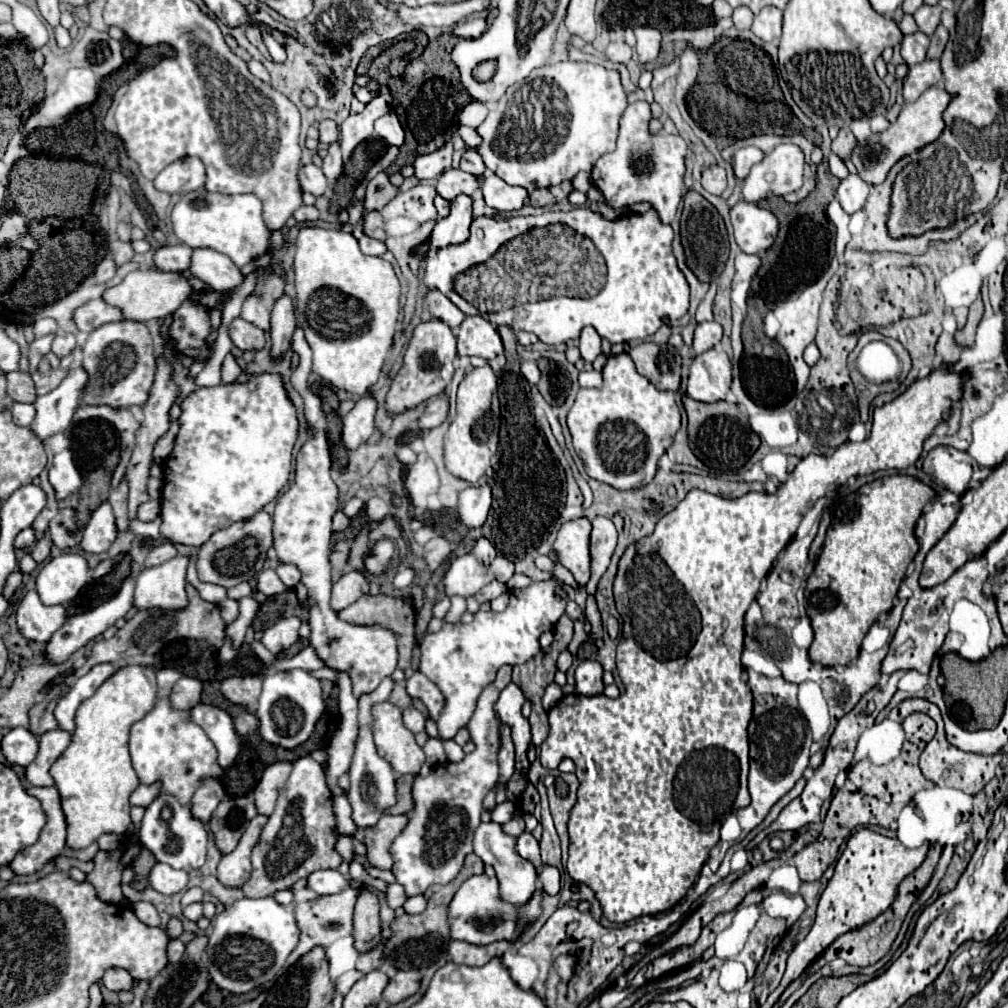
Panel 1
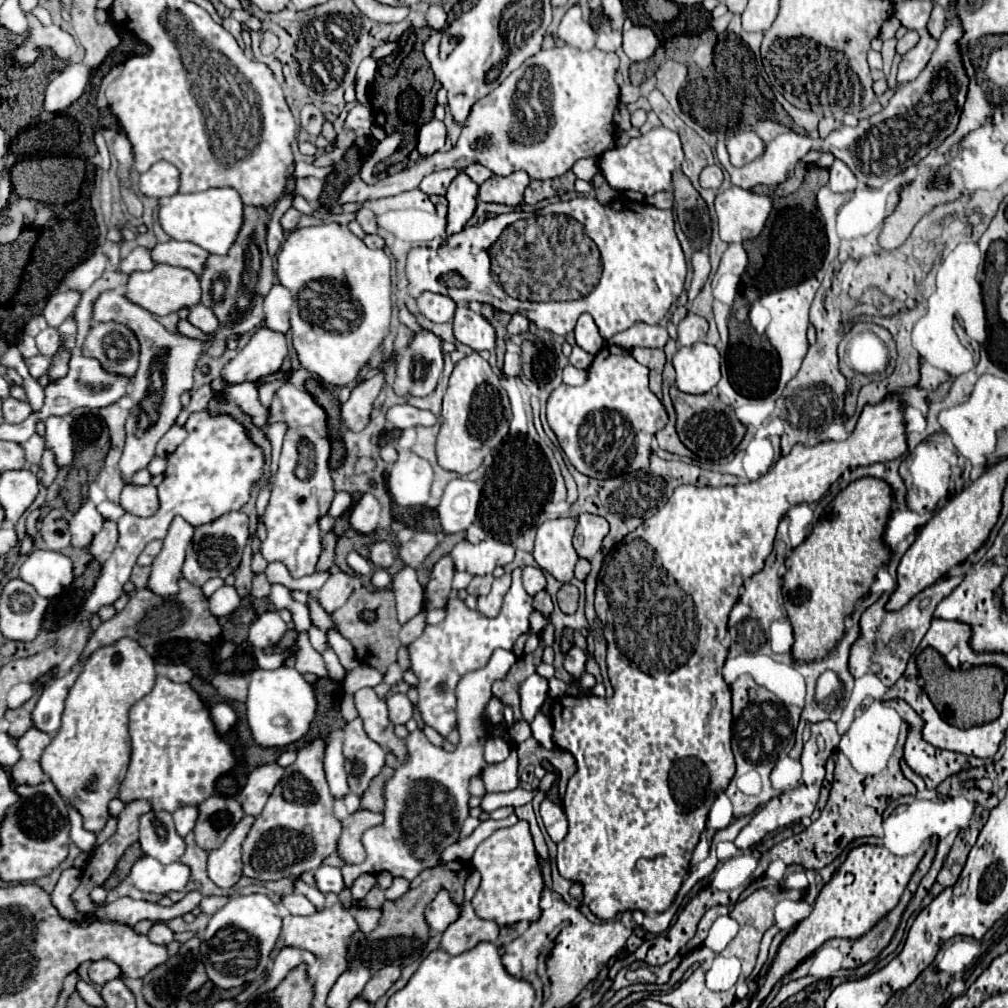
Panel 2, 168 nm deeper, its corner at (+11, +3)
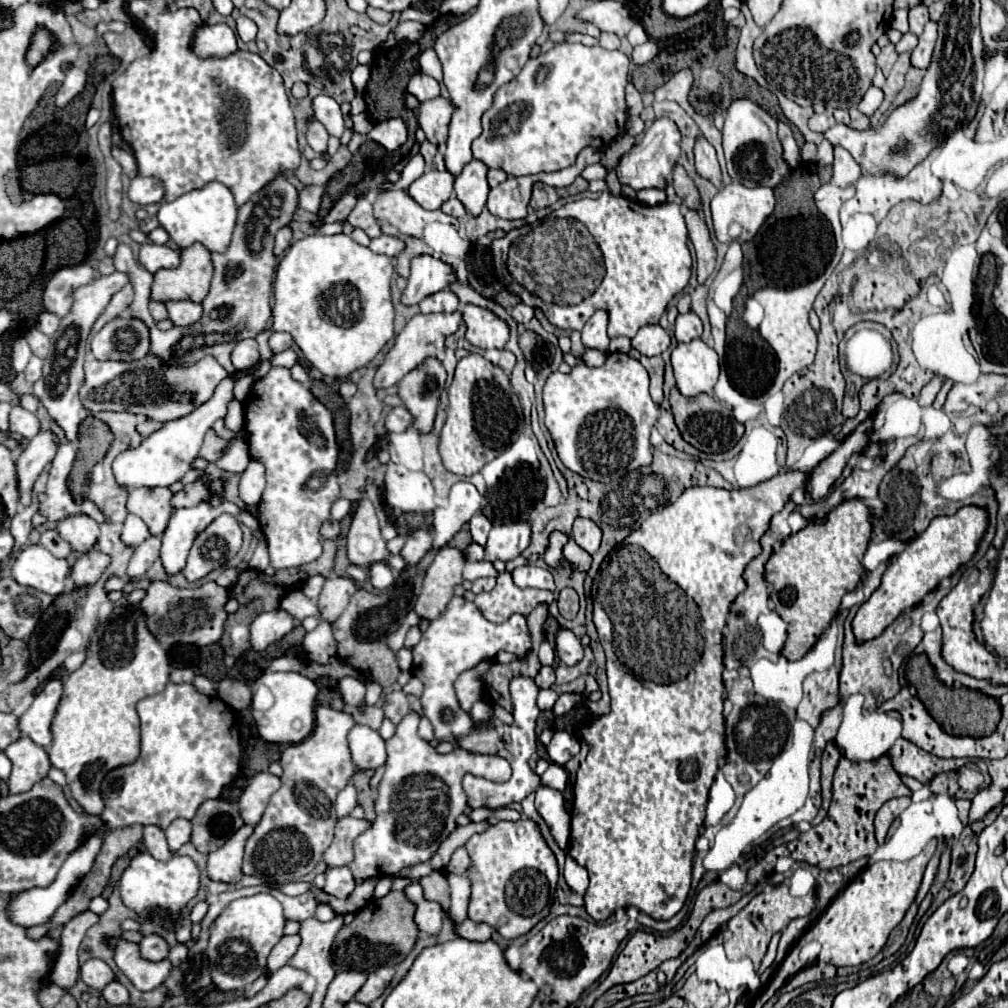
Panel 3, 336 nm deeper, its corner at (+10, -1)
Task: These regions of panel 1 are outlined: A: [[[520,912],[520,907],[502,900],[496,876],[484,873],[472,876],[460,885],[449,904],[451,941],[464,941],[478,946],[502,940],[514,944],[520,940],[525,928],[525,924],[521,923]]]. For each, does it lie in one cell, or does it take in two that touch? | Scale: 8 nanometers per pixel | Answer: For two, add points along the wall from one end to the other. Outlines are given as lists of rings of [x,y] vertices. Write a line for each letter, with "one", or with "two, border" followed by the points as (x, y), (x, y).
A: one

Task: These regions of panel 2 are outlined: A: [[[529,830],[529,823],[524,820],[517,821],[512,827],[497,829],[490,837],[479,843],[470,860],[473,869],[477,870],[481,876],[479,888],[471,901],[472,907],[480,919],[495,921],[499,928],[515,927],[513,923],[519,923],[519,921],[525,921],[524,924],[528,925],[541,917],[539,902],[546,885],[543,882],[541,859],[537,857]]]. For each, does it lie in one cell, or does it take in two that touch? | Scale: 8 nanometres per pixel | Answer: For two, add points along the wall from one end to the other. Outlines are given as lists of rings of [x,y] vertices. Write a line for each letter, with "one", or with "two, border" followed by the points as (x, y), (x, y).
A: one

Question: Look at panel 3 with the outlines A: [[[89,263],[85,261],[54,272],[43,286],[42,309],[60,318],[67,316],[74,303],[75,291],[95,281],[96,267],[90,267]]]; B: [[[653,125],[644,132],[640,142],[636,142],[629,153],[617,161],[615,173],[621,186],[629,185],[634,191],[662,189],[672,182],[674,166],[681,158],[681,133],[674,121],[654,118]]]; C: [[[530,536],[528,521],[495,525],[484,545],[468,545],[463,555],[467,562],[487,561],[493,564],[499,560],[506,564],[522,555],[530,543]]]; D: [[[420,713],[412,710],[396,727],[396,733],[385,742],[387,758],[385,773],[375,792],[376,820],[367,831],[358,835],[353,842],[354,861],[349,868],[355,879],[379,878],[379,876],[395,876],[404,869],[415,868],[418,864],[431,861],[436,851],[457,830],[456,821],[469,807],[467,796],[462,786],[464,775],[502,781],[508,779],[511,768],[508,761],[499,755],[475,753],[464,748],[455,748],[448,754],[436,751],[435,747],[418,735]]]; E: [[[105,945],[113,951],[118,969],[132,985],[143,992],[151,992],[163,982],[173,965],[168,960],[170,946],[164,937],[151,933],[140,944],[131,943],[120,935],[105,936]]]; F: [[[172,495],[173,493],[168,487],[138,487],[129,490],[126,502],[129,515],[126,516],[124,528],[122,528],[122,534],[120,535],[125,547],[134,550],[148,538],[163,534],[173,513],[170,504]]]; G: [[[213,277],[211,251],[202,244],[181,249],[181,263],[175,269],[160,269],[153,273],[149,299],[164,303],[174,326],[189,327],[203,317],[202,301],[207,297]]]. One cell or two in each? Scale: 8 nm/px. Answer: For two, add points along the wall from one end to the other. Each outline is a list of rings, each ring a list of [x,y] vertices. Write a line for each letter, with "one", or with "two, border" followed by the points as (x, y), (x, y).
A: one
B: one
C: one
D: one
E: two, border (139, 944), (139, 952), (146, 958), (150, 960), (167, 958)
F: two, border (129, 514), (136, 515), (153, 535)
G: two, border (165, 304), (169, 300), (190, 300), (201, 304)

